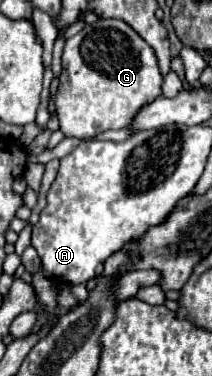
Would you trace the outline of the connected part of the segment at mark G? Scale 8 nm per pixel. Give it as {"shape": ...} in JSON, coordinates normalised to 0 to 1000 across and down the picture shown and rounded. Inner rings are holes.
{"shape":[[[462,53],[443,69],[368,85],[311,106],[292,144],[292,197],[283,234],[264,245],[264,303],[283,319],[283,346],[302,362],[425,372],[462,356],[538,340],[594,340],[670,282],[726,271],[764,239],[764,197],[745,191],[745,165],[726,133],[575,53]]]}

